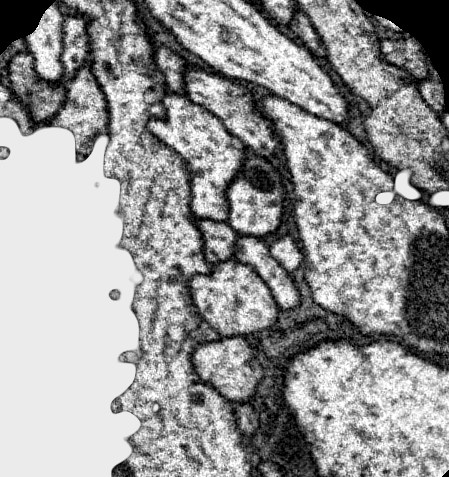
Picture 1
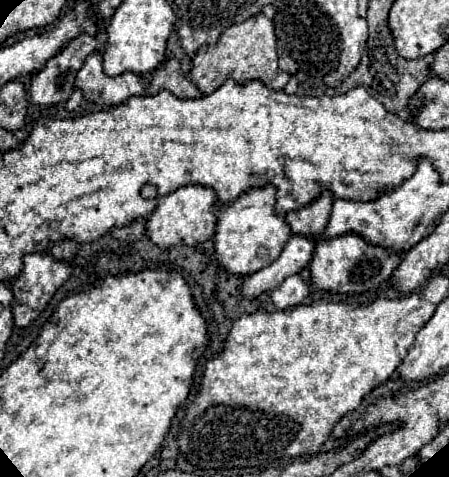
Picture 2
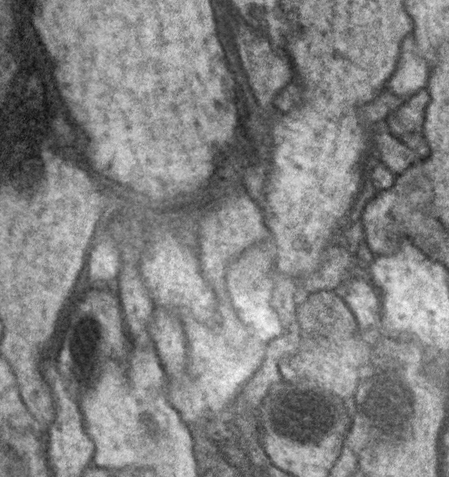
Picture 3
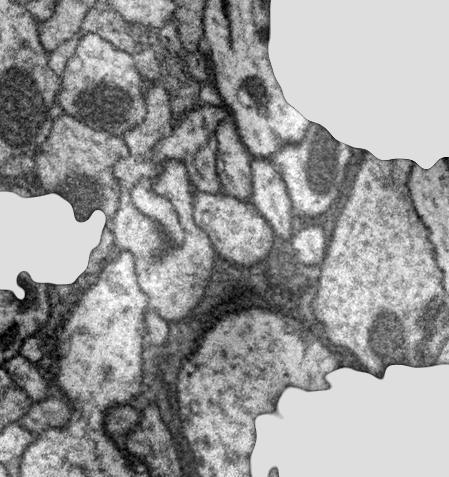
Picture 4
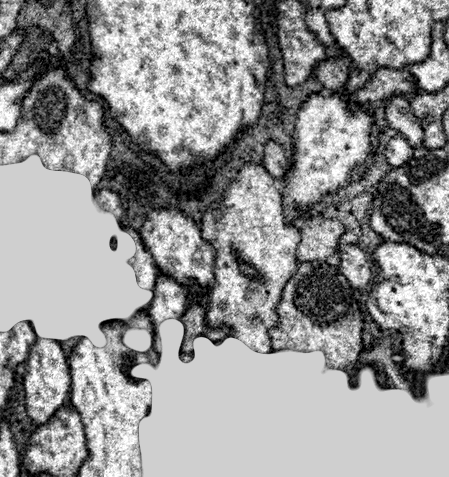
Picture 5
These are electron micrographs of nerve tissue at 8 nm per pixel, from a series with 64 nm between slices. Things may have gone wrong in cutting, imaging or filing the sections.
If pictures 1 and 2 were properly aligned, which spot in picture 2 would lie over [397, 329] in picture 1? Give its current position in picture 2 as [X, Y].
[198, 395]

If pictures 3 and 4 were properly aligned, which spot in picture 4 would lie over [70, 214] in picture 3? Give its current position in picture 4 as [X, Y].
[343, 298]

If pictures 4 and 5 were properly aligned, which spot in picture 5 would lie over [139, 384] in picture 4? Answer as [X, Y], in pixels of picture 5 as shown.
[301, 99]

